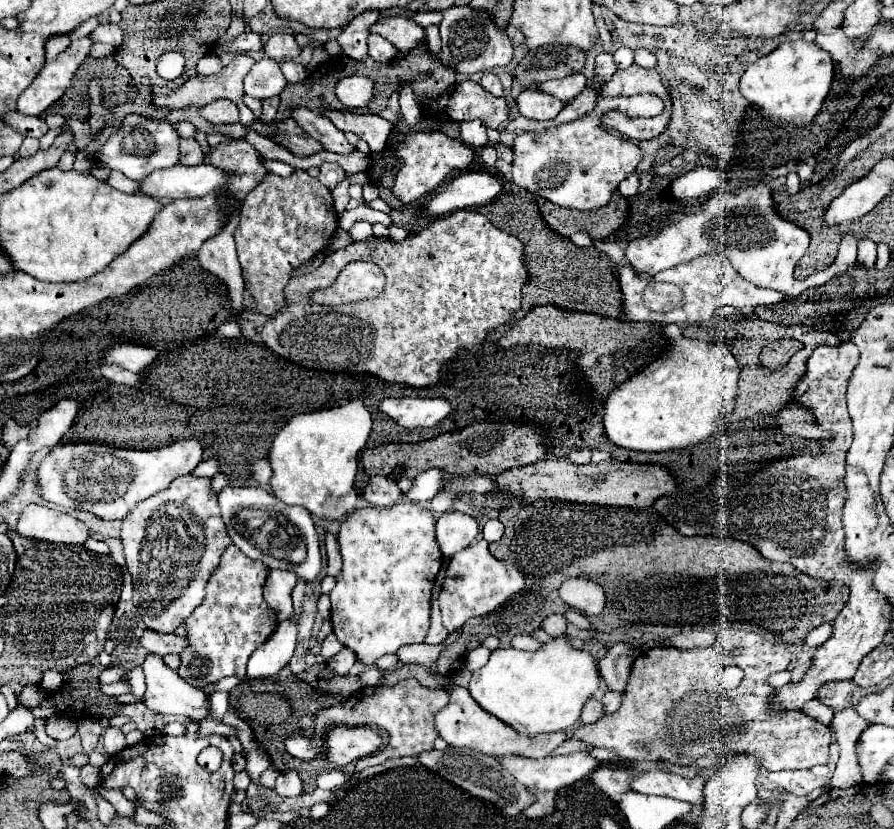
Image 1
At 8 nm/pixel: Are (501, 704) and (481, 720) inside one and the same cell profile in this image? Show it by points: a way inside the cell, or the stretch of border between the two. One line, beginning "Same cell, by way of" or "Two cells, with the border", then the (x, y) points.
Two cells, with the border (468, 688), (471, 697), (487, 713), (496, 715), (501, 721), (529, 737), (536, 737), (541, 733), (565, 732)

